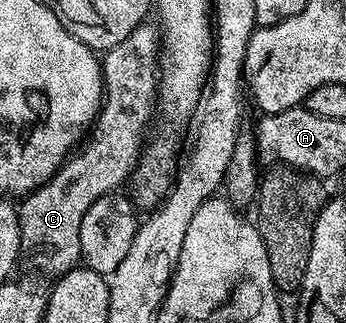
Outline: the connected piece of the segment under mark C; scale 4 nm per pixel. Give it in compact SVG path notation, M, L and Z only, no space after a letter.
M145 23L103 54L104 99L86 140L46 184L27 194L18 205L20 248L34 268L51 275L73 268L81 260L82 219L98 199L115 194L116 188L131 178L146 144L144 128L151 123L158 105L160 50L157 26Z

